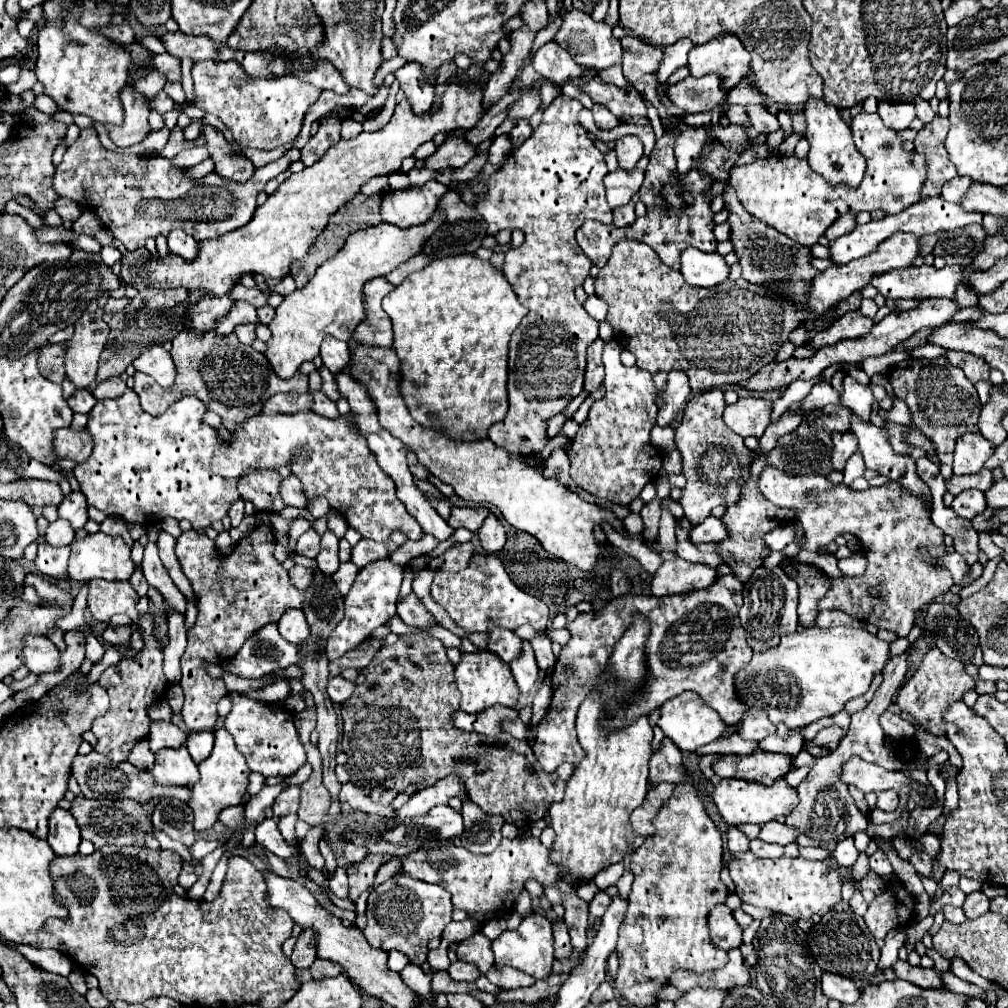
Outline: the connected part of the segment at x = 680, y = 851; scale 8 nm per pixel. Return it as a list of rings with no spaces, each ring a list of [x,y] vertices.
[[[690,781],[684,785],[676,785],[674,795],[664,803],[662,811],[654,819],[654,827],[658,829],[656,835],[648,837],[646,843],[638,847],[630,857],[630,871],[634,875],[634,883],[628,899],[628,911],[622,921],[616,945],[620,971],[614,981],[614,987],[634,1007],[658,1005],[660,1001],[658,991],[664,985],[668,985],[670,975],[676,969],[704,973],[712,969],[722,969],[728,963],[728,951],[714,947],[706,925],[710,909],[718,903],[724,903],[728,897],[728,889],[720,881],[722,835],[708,817],[708,813],[704,811],[696,787]]]

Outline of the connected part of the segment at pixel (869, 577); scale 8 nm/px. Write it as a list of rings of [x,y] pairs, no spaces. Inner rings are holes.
[[[766,465],[758,477],[758,489],[774,505],[798,511],[798,521],[805,531],[805,543],[802,549],[816,553],[820,547],[828,546],[831,541],[843,533],[852,533],[862,541],[862,547],[864,547],[864,553],[868,559],[868,567],[866,567],[864,575],[830,579],[832,587],[828,591],[828,595],[820,601],[820,605],[818,605],[820,611],[838,609],[838,611],[844,611],[850,617],[856,617],[856,619],[870,623],[878,629],[888,629],[888,631],[894,631],[898,637],[906,637],[914,625],[916,611],[924,603],[930,603],[934,597],[950,591],[950,587],[954,585],[948,569],[934,565],[934,563],[926,563],[920,557],[920,547],[927,548],[929,552],[945,550],[944,533],[930,521],[930,511],[926,509],[926,505],[922,505],[918,501],[918,497],[902,491],[902,487],[898,487],[896,483],[886,483],[882,487],[868,487],[866,491],[850,491],[846,485],[832,485],[828,479],[824,479],[820,475],[808,475],[808,477],[806,475],[788,475],[786,471]],[[868,587],[878,587],[880,599],[872,599],[868,595]]]

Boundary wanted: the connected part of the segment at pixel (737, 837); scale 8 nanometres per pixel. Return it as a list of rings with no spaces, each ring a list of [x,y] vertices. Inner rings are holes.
[[[730,827],[730,829],[728,829],[728,849],[730,849],[732,853],[748,851],[748,843],[750,843],[750,839],[748,839],[742,831],[738,831],[736,827]]]

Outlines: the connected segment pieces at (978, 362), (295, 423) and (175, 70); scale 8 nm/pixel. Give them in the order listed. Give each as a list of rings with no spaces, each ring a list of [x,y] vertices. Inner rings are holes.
[[[946,351],[946,359],[948,359],[952,365],[960,367],[972,383],[976,383],[976,381],[980,381],[980,379],[988,381],[990,367],[986,367],[986,361],[984,361],[982,357],[972,355],[972,353],[962,353],[962,351]]]
[[[314,411],[290,415],[258,413],[238,425],[226,447],[212,459],[212,471],[224,479],[240,479],[250,471],[278,469],[282,465],[290,467],[302,481],[308,501],[326,497],[330,507],[344,515],[348,525],[360,531],[362,537],[386,541],[394,531],[400,531],[412,541],[422,539],[422,527],[418,527],[418,521],[396,497],[394,481],[380,469],[366,439],[362,439],[356,425],[350,425],[346,417],[326,419]]]
[[[162,53],[162,55],[156,55],[154,61],[152,61],[154,69],[164,73],[168,77],[168,81],[180,81],[182,79],[182,65],[180,65],[180,59],[168,55],[168,53]]]

